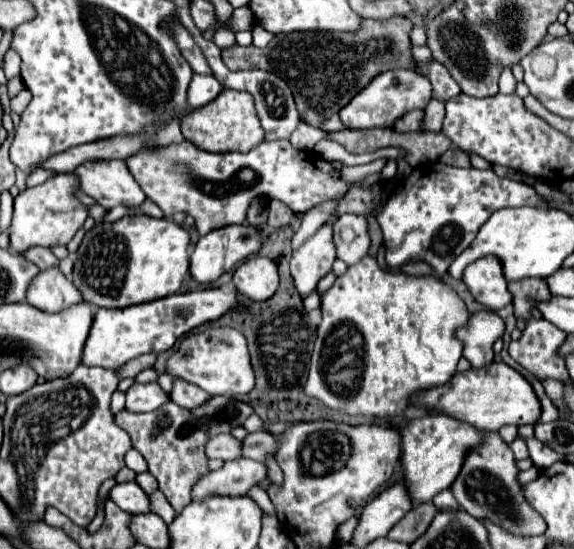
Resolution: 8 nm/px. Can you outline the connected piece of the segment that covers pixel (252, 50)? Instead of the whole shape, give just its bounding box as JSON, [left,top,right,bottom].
[225,17,413,127]

